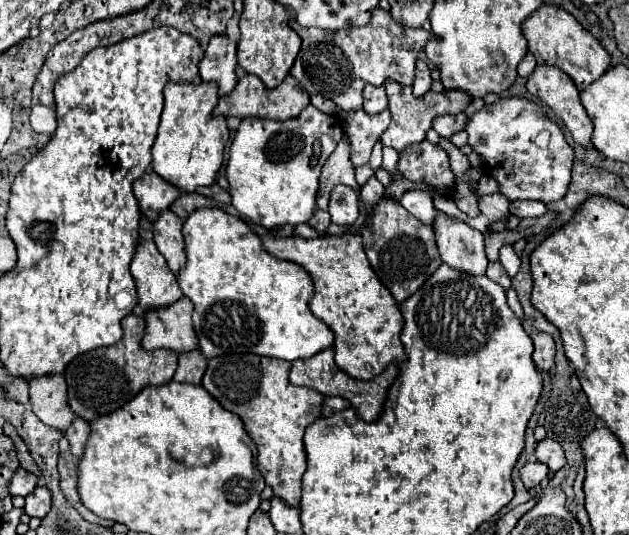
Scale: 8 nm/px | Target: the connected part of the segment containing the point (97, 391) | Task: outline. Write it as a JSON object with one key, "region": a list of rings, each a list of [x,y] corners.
{"region":[[[127,315],[121,321],[123,339],[117,345],[93,349],[77,355],[65,369],[69,407],[75,415],[85,421],[93,421],[119,409],[125,401],[133,399],[147,385],[165,385],[173,379],[177,369],[177,353],[171,349],[145,351],[141,347],[141,337],[145,333],[145,319],[139,315]]]}

